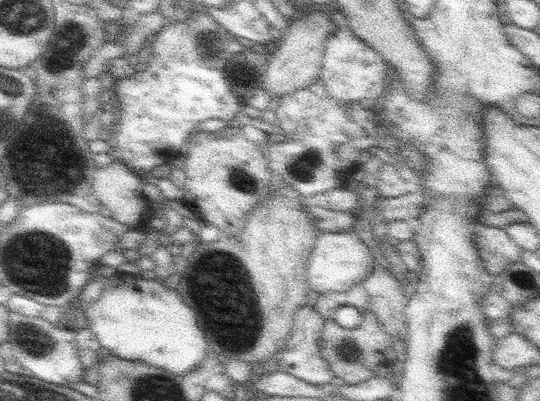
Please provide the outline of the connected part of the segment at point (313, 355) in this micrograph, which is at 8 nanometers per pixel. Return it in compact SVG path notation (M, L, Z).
M306 303L304 307L300 307L296 311L292 335L284 343L284 351L280 353L282 359L276 365L278 371L286 371L286 373L290 373L290 375L294 375L294 377L298 377L298 379L302 379L306 383L312 383L312 385L330 385L336 379L336 375L332 373L330 365L326 363L326 359L320 353L318 341L320 341L320 331L324 329L322 323L324 323L324 319L318 313L318 309L312 307L312 303Z

